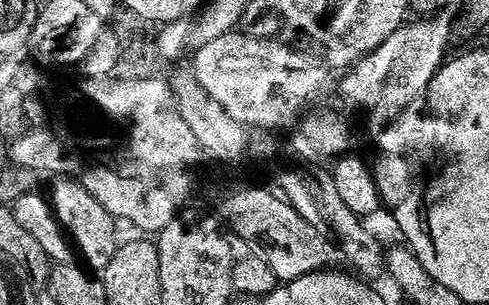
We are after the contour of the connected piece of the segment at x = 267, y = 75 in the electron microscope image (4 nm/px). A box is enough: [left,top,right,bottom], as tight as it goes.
[190,29,334,133]

